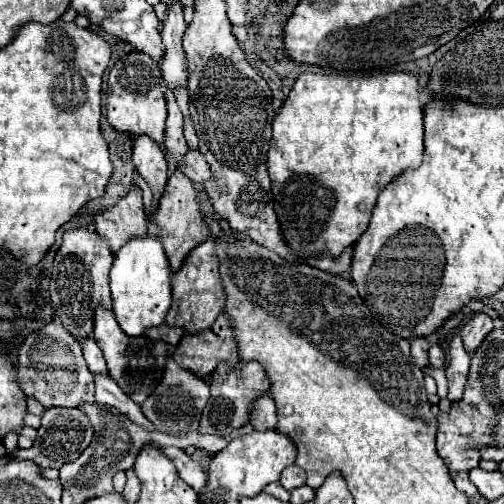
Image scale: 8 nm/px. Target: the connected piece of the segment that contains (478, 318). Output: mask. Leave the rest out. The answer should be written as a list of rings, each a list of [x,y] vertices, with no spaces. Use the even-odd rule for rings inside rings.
[[[478,312],[470,318],[470,322],[466,322],[462,326],[462,340],[464,340],[464,348],[468,352],[474,352],[476,346],[486,338],[486,334],[494,328],[494,320],[490,316],[486,316],[484,312]]]

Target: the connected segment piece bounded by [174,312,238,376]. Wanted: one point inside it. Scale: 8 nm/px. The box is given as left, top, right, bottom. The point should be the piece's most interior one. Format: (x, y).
(200, 352)

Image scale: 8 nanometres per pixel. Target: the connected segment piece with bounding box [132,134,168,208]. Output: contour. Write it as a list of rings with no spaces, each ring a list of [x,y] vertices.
[[[146,134],[134,138],[132,146],[132,162],[136,166],[136,172],[146,180],[154,194],[152,208],[158,206],[158,200],[164,192],[166,180],[168,180],[168,166],[164,160],[164,152],[158,142],[148,138]]]

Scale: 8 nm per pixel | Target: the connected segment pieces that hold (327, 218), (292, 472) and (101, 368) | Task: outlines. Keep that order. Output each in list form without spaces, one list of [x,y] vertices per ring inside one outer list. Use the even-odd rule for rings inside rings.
[[[302,72],[274,116],[266,160],[272,178],[274,210],[282,222],[290,248],[298,254],[316,254],[322,250],[340,254],[346,246],[354,244],[370,224],[370,216],[382,188],[390,184],[398,172],[416,168],[422,162],[422,152],[422,102],[414,74],[386,72],[374,76],[342,76]]]
[[[292,464],[292,466],[284,468],[284,472],[282,472],[282,476],[280,476],[280,484],[282,484],[286,490],[294,490],[294,488],[306,484],[306,474],[304,474],[304,470],[302,470],[300,466]]]
[[[86,336],[80,344],[82,344],[82,352],[84,352],[84,360],[86,360],[88,368],[90,368],[92,372],[108,372],[108,370],[106,370],[104,356],[102,356],[102,350],[100,350],[100,346],[96,344],[96,340],[90,338],[90,336]]]

